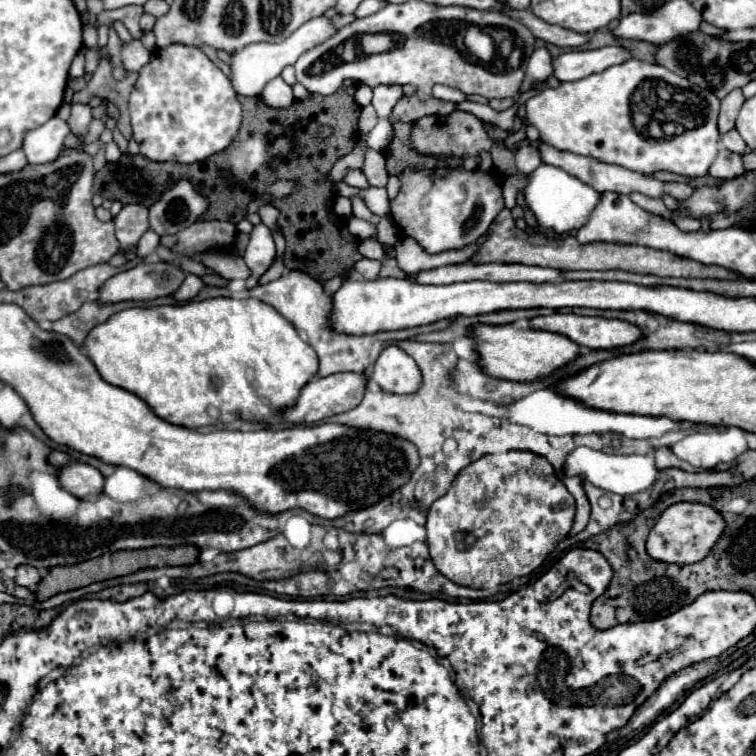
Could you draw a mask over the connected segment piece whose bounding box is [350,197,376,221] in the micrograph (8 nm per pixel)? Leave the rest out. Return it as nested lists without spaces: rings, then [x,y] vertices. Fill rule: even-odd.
[[[352,197],[352,213],[356,217],[362,217],[362,219],[368,219],[368,221],[376,221],[376,215],[370,213],[370,209],[366,207],[366,203],[360,199],[360,197]]]

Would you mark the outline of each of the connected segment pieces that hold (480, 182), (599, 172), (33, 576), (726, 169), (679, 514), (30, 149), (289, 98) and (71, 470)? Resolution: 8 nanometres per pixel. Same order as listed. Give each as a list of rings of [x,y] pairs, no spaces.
[[[408,169],[400,175],[402,189],[396,199],[392,199],[392,219],[398,227],[398,233],[402,237],[414,239],[426,253],[436,255],[442,251],[462,249],[466,245],[472,245],[478,241],[490,227],[492,219],[498,215],[498,211],[504,207],[502,189],[492,183],[492,173],[480,173],[480,171],[464,171],[456,169],[448,177],[430,177],[430,171],[418,171]]]
[[[540,143],[540,155],[544,159],[544,163],[554,165],[554,167],[562,167],[564,171],[568,171],[570,175],[576,175],[582,183],[588,183],[592,187],[596,187],[596,191],[606,193],[606,191],[614,191],[614,193],[622,193],[622,195],[630,195],[634,191],[652,197],[652,199],[662,199],[662,195],[672,195],[674,199],[690,199],[694,193],[694,187],[690,183],[674,183],[674,181],[660,181],[654,179],[650,175],[644,173],[636,173],[630,169],[624,169],[620,165],[610,165],[610,163],[602,163],[598,159],[592,157],[584,157],[584,155],[574,155],[568,151],[558,151],[548,143]]]
[[[24,565],[24,567],[18,567],[16,569],[16,585],[22,585],[26,589],[36,589],[36,585],[40,583],[40,573],[36,567],[30,567],[30,565]]]
[[[720,149],[716,161],[710,165],[708,169],[708,175],[710,177],[716,177],[716,179],[734,179],[734,177],[740,177],[744,173],[744,167],[742,167],[742,157],[740,155],[732,155],[730,151],[726,149]]]
[[[674,503],[670,505],[658,523],[652,527],[648,541],[646,541],[646,551],[648,555],[654,555],[656,561],[664,563],[676,563],[676,565],[692,565],[702,561],[718,543],[720,535],[724,533],[724,517],[710,505],[702,503]]]
[[[52,117],[48,123],[40,125],[34,131],[28,131],[22,143],[22,151],[28,157],[28,163],[52,163],[62,151],[62,141],[68,135],[68,125],[60,117]]]
[[[276,77],[268,83],[268,87],[264,87],[260,99],[264,103],[268,103],[270,107],[278,107],[278,109],[288,109],[294,103],[294,93],[292,87],[286,85],[286,81],[282,77]]]
[[[74,463],[62,467],[58,481],[66,491],[76,495],[78,499],[100,495],[104,489],[104,475],[96,467],[86,463]]]

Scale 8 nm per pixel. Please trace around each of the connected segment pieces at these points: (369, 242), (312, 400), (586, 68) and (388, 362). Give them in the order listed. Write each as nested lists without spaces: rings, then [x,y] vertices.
[[[366,239],[366,241],[362,241],[360,247],[358,247],[358,251],[360,251],[360,255],[366,257],[366,259],[378,259],[378,261],[380,261],[380,259],[386,257],[380,241],[376,241],[376,239]]]
[[[334,373],[328,377],[314,377],[302,387],[298,403],[294,407],[290,407],[288,411],[284,411],[282,415],[290,423],[316,423],[316,421],[328,419],[332,415],[350,411],[356,405],[360,405],[362,397],[366,393],[368,379],[370,379],[368,373]]]
[[[602,47],[594,51],[566,51],[552,59],[554,77],[560,83],[580,81],[588,75],[600,73],[610,65],[624,63],[628,59],[628,51],[622,47]]]
[[[394,345],[386,347],[380,353],[374,365],[372,379],[382,391],[394,395],[412,395],[422,385],[422,373],[416,361],[410,355],[404,355],[404,351]]]

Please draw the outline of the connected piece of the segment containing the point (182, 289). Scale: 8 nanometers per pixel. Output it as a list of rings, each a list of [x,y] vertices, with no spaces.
[[[186,275],[184,283],[178,287],[178,291],[174,293],[174,299],[178,303],[184,303],[184,301],[190,301],[196,297],[196,293],[202,289],[202,279],[198,279],[196,275]]]

